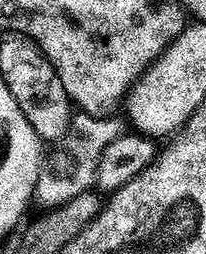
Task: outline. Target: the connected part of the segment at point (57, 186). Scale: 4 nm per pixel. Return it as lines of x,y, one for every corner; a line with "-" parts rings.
82,111
72,116
67,133
62,139
54,142
52,149
55,150
46,154
43,164
39,167
34,195
36,202
40,201
43,207
54,207
88,192
98,182
101,155
109,147
109,143
113,143
113,139
117,139
125,131
125,125
117,118
115,115
90,117

